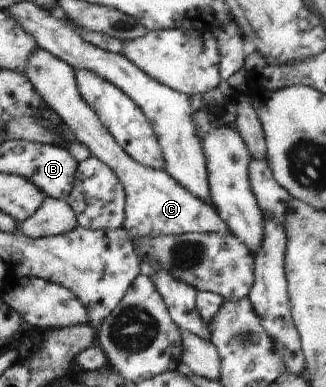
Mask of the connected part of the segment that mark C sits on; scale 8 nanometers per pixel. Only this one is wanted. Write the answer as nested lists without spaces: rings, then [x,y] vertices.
[[[37,48],[29,58],[24,74],[39,90],[47,108],[53,109],[60,116],[61,122],[70,128],[74,137],[91,151],[91,155],[104,162],[121,181],[127,196],[127,208],[124,208],[124,218],[127,220],[122,224],[125,231],[133,230],[131,234],[142,237],[183,233],[227,234],[226,221],[215,206],[195,197],[165,169],[157,170],[143,166],[126,153],[123,146],[119,145],[105,128],[95,110],[83,100],[72,66],[46,50]]]

